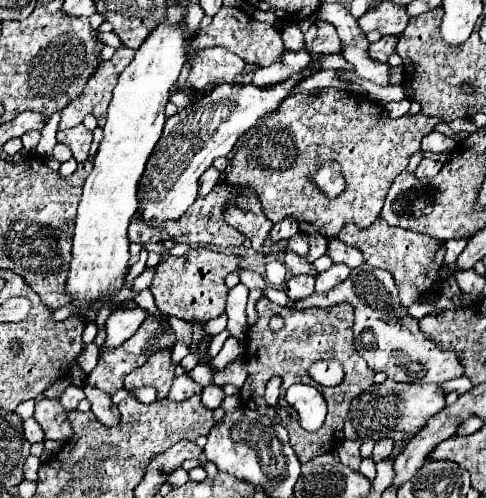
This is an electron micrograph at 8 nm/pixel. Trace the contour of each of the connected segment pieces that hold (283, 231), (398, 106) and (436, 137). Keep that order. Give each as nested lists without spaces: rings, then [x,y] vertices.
[[[283,219],[279,223],[273,225],[273,229],[269,231],[269,237],[267,237],[267,245],[275,245],[283,239],[289,239],[293,235],[299,233],[299,223],[295,219]]]
[[[403,99],[403,101],[395,101],[395,103],[389,103],[385,109],[387,109],[387,113],[391,115],[391,117],[401,117],[401,115],[405,115],[407,111],[409,111],[409,99]]]
[[[435,131],[423,139],[423,151],[431,151],[431,153],[445,153],[445,151],[455,149],[455,145],[457,145],[455,139],[435,133]]]

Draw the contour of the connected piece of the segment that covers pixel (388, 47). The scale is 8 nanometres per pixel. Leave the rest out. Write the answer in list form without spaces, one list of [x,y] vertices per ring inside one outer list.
[[[387,35],[387,37],[381,37],[377,43],[371,43],[371,55],[375,55],[375,59],[379,61],[387,61],[395,53],[399,37],[401,35]]]

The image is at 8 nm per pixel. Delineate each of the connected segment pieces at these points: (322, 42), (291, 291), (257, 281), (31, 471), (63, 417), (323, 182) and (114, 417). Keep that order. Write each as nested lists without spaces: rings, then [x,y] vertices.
[[[325,21],[313,23],[311,29],[305,33],[305,41],[307,41],[305,49],[311,55],[319,55],[319,53],[337,55],[337,53],[341,53],[341,41],[339,41],[339,35],[331,23],[325,23]]]
[[[297,275],[291,277],[289,281],[285,281],[281,285],[281,289],[291,297],[291,299],[305,299],[313,293],[313,285],[315,285],[315,277],[311,275]]]
[[[249,269],[241,273],[241,283],[243,283],[243,285],[247,285],[249,289],[261,289],[261,291],[265,291],[265,285],[267,285],[267,281],[265,281],[265,279],[261,279],[261,275],[259,275],[259,273],[249,271]]]
[[[29,455],[27,457],[27,461],[25,461],[25,467],[23,467],[23,475],[25,475],[25,479],[29,479],[29,481],[37,481],[37,469],[39,469],[39,457],[35,457],[35,455]]]
[[[39,399],[35,403],[35,415],[39,425],[43,427],[45,439],[61,439],[67,441],[72,437],[71,425],[67,421],[67,411],[59,407],[57,399]]]
[[[325,163],[315,175],[315,183],[321,187],[321,191],[327,193],[327,197],[335,197],[343,191],[343,177],[339,175],[339,165],[337,163]]]
[[[85,385],[83,387],[85,391],[85,397],[89,399],[91,403],[91,411],[93,415],[107,427],[115,427],[115,423],[119,423],[119,411],[117,411],[117,405],[111,401],[111,395],[103,393],[101,389],[95,389],[91,385]]]

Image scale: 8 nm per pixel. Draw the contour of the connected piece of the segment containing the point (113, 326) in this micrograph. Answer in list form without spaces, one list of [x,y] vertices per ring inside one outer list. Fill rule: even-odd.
[[[121,307],[107,319],[107,337],[103,343],[103,349],[117,349],[123,345],[143,323],[147,311],[137,307],[137,309],[125,309]]]

